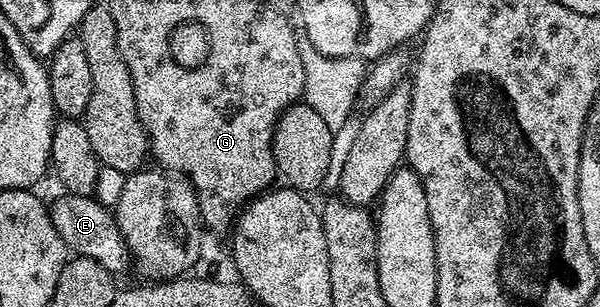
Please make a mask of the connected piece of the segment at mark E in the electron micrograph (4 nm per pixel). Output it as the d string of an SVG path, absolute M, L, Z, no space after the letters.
M62 196L57 198L55 202L50 202L49 210L53 227L57 227L57 231L66 243L68 250L72 254L88 257L101 263L101 267L105 267L110 273L122 275L126 271L127 265L129 269L133 258L131 250L127 248L125 239L115 223L112 210L95 200L94 196Z

